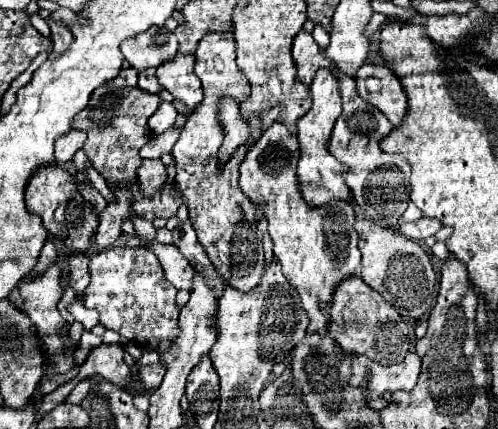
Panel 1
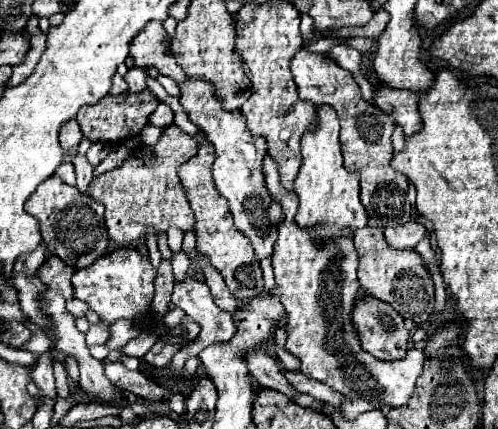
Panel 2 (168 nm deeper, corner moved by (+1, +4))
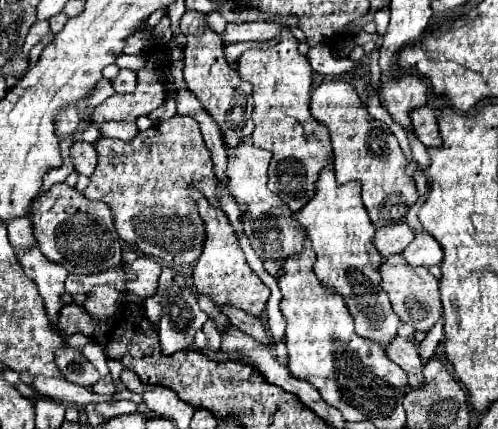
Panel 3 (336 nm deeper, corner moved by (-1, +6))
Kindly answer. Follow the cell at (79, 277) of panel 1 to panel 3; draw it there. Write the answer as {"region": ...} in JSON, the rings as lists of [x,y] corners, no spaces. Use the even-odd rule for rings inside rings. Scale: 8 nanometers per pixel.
{"region":[[[38,247],[36,249],[24,249],[24,253],[16,253],[16,257],[22,263],[24,273],[36,281],[38,291],[40,291],[44,305],[46,305],[48,319],[52,321],[52,325],[56,325],[60,307],[64,305],[60,299],[60,293],[64,291],[64,279],[68,275],[68,271],[62,265],[48,261],[40,253]]]}

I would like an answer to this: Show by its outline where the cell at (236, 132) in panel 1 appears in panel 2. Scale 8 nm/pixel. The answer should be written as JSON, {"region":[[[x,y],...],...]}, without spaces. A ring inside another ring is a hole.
{"region":[[[190,79],[186,83],[178,83],[180,87],[180,105],[188,113],[190,121],[198,125],[206,137],[216,147],[216,161],[212,165],[212,177],[218,193],[228,199],[230,211],[234,217],[234,225],[250,239],[258,261],[272,255],[274,241],[278,237],[276,223],[282,219],[280,203],[274,201],[264,185],[262,175],[262,157],[266,151],[266,139],[252,137],[246,129],[246,121],[240,111],[226,111],[218,99],[214,99],[214,87],[204,79]]]}

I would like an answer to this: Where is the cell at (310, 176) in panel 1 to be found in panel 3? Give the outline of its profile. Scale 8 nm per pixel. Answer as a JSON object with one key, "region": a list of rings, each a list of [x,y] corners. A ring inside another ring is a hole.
{"region":[[[332,165],[322,169],[320,179],[316,183],[316,195],[312,197],[312,201],[308,201],[304,209],[296,213],[296,219],[306,229],[312,241],[312,249],[316,253],[314,273],[320,279],[320,283],[328,291],[344,297],[344,305],[354,317],[356,333],[364,339],[376,341],[378,345],[382,345],[382,349],[386,349],[386,345],[390,345],[390,341],[398,335],[400,319],[392,311],[388,295],[380,289],[378,267],[384,259],[378,255],[376,249],[372,249],[372,237],[376,233],[376,227],[372,225],[366,207],[362,205],[360,183],[350,181],[338,187]]]}

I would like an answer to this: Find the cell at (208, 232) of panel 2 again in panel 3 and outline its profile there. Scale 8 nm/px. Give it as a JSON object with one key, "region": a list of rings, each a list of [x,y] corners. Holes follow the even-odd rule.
{"region":[[[190,189],[192,197],[196,199],[196,205],[200,209],[200,217],[206,223],[206,243],[204,243],[204,251],[200,255],[200,259],[194,265],[194,285],[198,289],[200,295],[210,297],[216,307],[236,307],[246,311],[248,315],[260,317],[262,311],[266,309],[266,301],[270,297],[270,289],[258,279],[258,275],[250,269],[250,265],[244,259],[244,253],[238,245],[238,237],[232,229],[232,225],[228,223],[226,215],[222,209],[214,209],[200,191]]]}

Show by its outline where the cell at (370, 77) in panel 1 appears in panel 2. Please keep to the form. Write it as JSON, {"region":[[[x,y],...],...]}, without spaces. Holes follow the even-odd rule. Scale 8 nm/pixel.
{"region":[[[378,83],[378,87],[374,87],[372,103],[384,113],[388,113],[396,121],[396,125],[404,129],[404,135],[414,135],[422,127],[418,99],[420,95],[414,91],[392,89],[386,83]]]}

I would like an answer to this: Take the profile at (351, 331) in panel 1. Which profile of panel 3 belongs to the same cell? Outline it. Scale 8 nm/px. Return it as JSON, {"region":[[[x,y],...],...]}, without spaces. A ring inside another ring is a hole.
{"region":[[[396,337],[396,339],[386,347],[386,355],[388,355],[396,365],[400,365],[400,367],[406,371],[406,375],[408,375],[408,385],[410,385],[410,387],[420,387],[420,385],[424,385],[424,375],[422,375],[424,361],[422,361],[420,355],[418,355],[418,347],[416,347],[410,339]]]}

